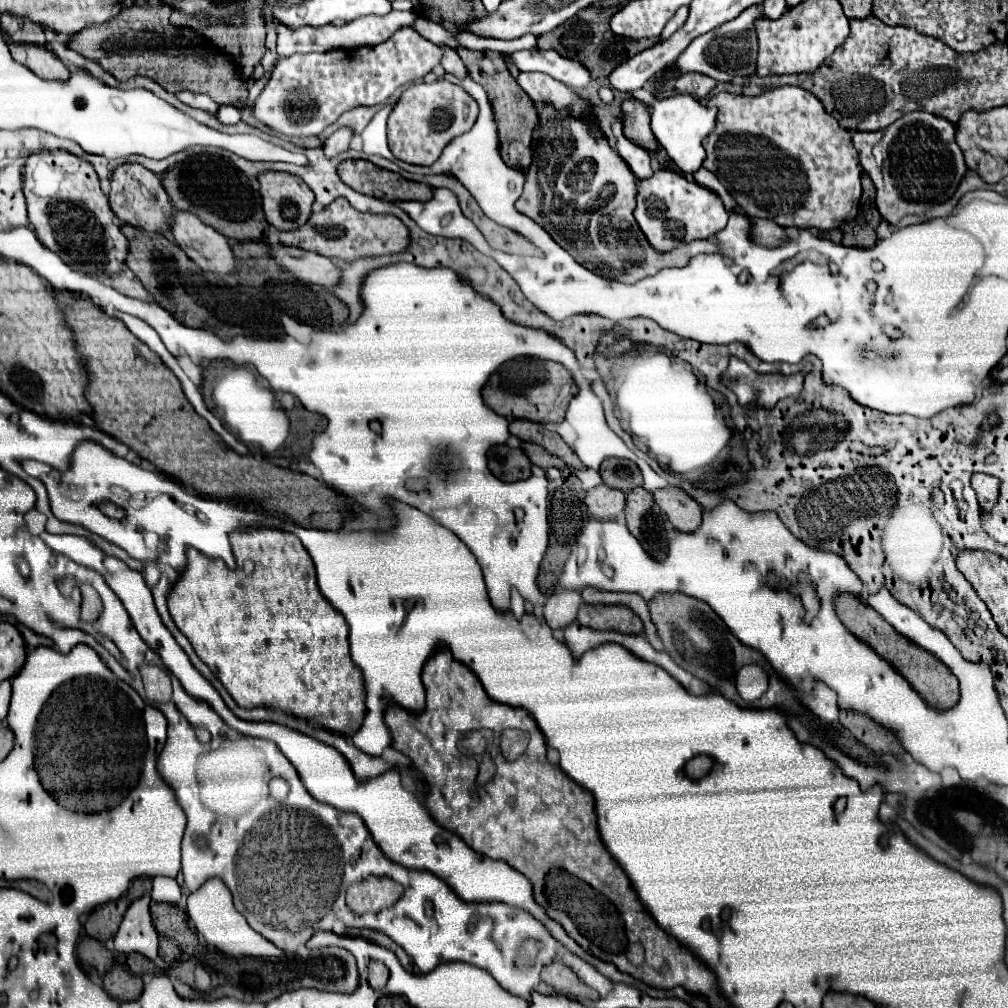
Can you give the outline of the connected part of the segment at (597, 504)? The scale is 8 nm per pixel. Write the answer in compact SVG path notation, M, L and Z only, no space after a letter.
M600 484L586 492L584 502L594 518L604 520L604 518L616 518L624 510L626 496L624 496L624 492L620 492L616 488L608 488L606 484Z

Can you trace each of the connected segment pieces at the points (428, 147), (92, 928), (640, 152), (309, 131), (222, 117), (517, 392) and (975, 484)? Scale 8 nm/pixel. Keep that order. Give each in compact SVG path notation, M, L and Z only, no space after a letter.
M436 80L432 84L416 82L396 102L388 118L388 144L398 160L410 164L434 164L446 144L468 132L478 118L478 102L458 84Z
M124 894L122 898L114 900L114 902L106 902L102 906L98 906L86 920L84 928L86 928L86 934L100 940L100 942L108 942L116 930L118 930L118 924L126 912L126 908L130 906L130 898L128 894Z
M616 118L612 122L612 134L614 134L614 148L616 152L626 160L630 170L636 174L636 178L646 178L652 176L652 164L650 164L650 154L634 144L626 134L624 134L624 122L622 118Z
M400 28L378 46L332 50L324 54L294 54L282 58L252 106L258 122L286 136L320 136L326 126L354 106L384 104L398 86L422 80L440 64L442 52L414 28Z
M220 106L220 110L218 110L216 116L224 124L236 124L236 122L240 122L240 110L236 106Z
M522 358L502 364L482 388L482 398L488 408L500 416L512 418L530 418L534 422L558 422L566 412L570 396L578 392L570 372L560 364L542 362L536 358Z
M974 474L972 476L972 488L978 494L978 502L980 508L984 512L990 512L994 508L994 504L998 502L1000 496L1000 480L988 474Z

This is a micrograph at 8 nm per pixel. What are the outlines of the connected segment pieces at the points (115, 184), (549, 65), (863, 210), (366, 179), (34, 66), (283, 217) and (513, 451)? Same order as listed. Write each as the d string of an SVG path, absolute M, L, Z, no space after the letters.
M126 162L120 164L110 178L110 206L114 214L128 224L134 224L136 228L144 228L148 232L160 232L168 228L168 222L174 214L174 208L170 204L170 198L166 196L166 190L162 188L162 180L152 170L144 168L138 162Z
M520 50L508 54L506 62L516 64L520 72L544 72L570 88L588 86L592 80L588 68L582 62L564 58L554 50Z
M862 174L862 198L860 198L860 212L852 220L848 228L844 228L844 238L842 244L846 246L872 246L876 242L876 226L880 224L882 216L878 214L876 208L876 188L868 174Z
M346 160L338 166L342 182L356 192L374 196L388 202L394 200L420 200L426 202L434 196L434 188L422 182L412 182L396 172L374 166L368 160Z
M6 40L10 52L14 54L14 60L20 64L26 64L32 72L38 72L38 76L46 76L48 80L66 80L68 66L46 46L40 44L18 44L14 40Z
M288 172L258 174L260 196L266 220L278 230L290 230L306 224L314 202L314 192L300 176Z
M506 444L492 446L488 450L488 468L502 482L516 482L530 476L530 460L520 448L510 448Z

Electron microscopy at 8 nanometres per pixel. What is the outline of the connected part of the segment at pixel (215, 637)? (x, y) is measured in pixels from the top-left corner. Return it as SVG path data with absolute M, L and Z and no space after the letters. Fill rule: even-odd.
M254 526L234 530L228 538L236 558L234 570L228 570L218 558L208 558L194 548L186 550L188 564L168 592L168 610L174 624L242 708L274 706L298 718L314 718L326 730L354 734L364 716L362 674L350 660L348 624L322 596L310 554L302 548L298 536L284 530ZM248 560L256 564L252 574L244 572L244 562Z

